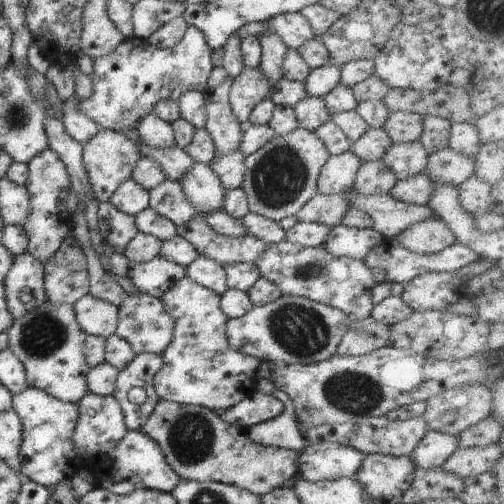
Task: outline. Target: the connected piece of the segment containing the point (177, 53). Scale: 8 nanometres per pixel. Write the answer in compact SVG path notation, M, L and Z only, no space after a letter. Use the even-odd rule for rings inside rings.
M190 25L186 34L181 38L180 42L168 49L160 49L152 46L147 40L136 38L124 39L116 50L112 50L110 54L106 54L104 58L98 58L93 62L94 72L92 72L92 84L94 94L88 98L80 99L78 108L96 122L101 129L112 129L118 132L128 132L136 127L140 120L154 110L154 106L163 100L171 100L178 102L178 99L186 92L198 91L203 93L206 88L206 82L214 66L210 58L212 58L213 50L210 50L208 42L204 40L204 32Z

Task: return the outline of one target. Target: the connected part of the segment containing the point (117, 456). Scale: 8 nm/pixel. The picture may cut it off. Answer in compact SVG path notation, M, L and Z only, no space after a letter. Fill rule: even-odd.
M128 430L120 444L108 454L108 464L102 472L108 472L109 479L95 480L95 486L112 491L114 494L127 495L135 490L159 490L163 493L171 493L181 478L170 468L162 454L160 447L152 438L142 431Z

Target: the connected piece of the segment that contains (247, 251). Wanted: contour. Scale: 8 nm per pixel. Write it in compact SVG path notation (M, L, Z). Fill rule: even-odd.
M198 212L186 224L177 226L176 230L178 235L192 244L198 254L223 266L240 262L254 264L269 246L255 236L232 238L218 234L206 222L205 216Z

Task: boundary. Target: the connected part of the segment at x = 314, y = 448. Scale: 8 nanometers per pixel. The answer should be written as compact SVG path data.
M336 443L308 444L298 454L298 476L310 482L352 478L365 454Z

